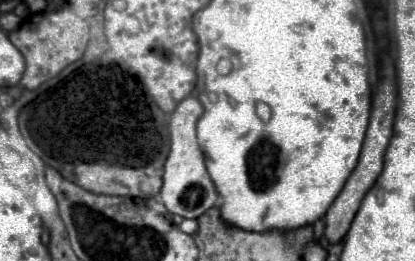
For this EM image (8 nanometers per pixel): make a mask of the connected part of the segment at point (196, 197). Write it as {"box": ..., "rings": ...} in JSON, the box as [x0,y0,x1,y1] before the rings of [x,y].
{"box":[158,97,218,219],"rings":[[[186,97],[174,113],[170,115],[170,153],[164,163],[164,175],[162,175],[162,189],[158,193],[158,199],[164,203],[164,207],[172,215],[180,215],[186,219],[196,219],[204,211],[216,205],[218,195],[214,191],[214,185],[210,183],[210,177],[206,173],[204,155],[196,141],[196,121],[202,115],[202,105],[196,97]]]}

